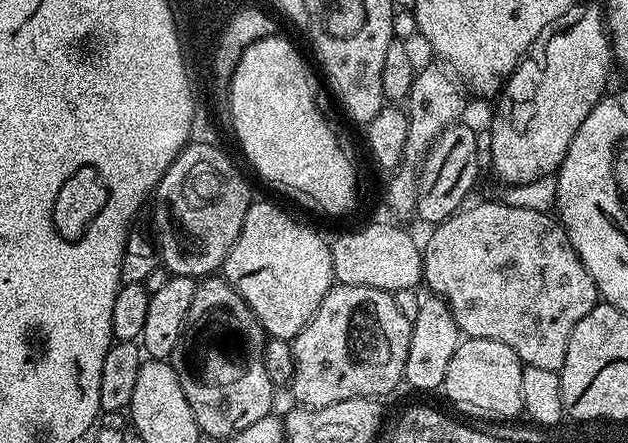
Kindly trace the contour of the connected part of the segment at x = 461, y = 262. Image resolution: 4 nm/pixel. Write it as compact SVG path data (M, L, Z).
M501 200L479 202L476 206L470 206L460 209L459 213L454 214L452 218L447 218L438 223L432 229L434 231L426 242L424 240L421 248L423 251L424 283L432 289L430 291L436 297L442 298L447 303L460 333L470 338L501 340L501 344L509 344L509 348L513 348L513 352L517 352L517 356L522 360L524 366L545 368L557 372L565 364L565 352L569 344L569 336L573 332L573 328L577 328L577 320L581 320L581 316L589 316L589 312L600 301L599 289L593 280L593 276L589 276L587 264L577 256L573 244L569 244L569 236L563 231L563 226L546 210L517 208L505 204Z

